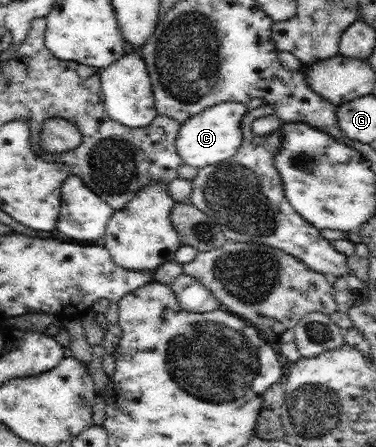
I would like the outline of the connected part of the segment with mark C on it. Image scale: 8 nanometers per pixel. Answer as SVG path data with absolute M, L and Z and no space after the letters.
M230 101L211 106L181 123L175 147L182 162L200 169L235 155L243 141L241 121L247 112L245 104Z

